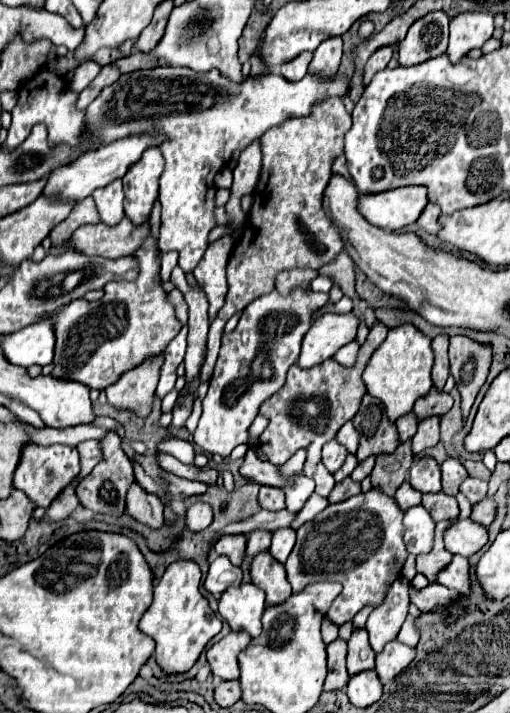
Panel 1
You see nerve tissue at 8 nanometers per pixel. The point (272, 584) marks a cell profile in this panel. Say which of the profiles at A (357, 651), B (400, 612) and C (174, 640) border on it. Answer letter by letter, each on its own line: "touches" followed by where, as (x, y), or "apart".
A: apart
B: apart
C: apart

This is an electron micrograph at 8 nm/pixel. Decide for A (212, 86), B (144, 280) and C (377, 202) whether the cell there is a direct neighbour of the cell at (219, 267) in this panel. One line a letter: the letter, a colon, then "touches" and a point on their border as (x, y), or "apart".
A: touches (202, 258)
B: apart
C: apart

